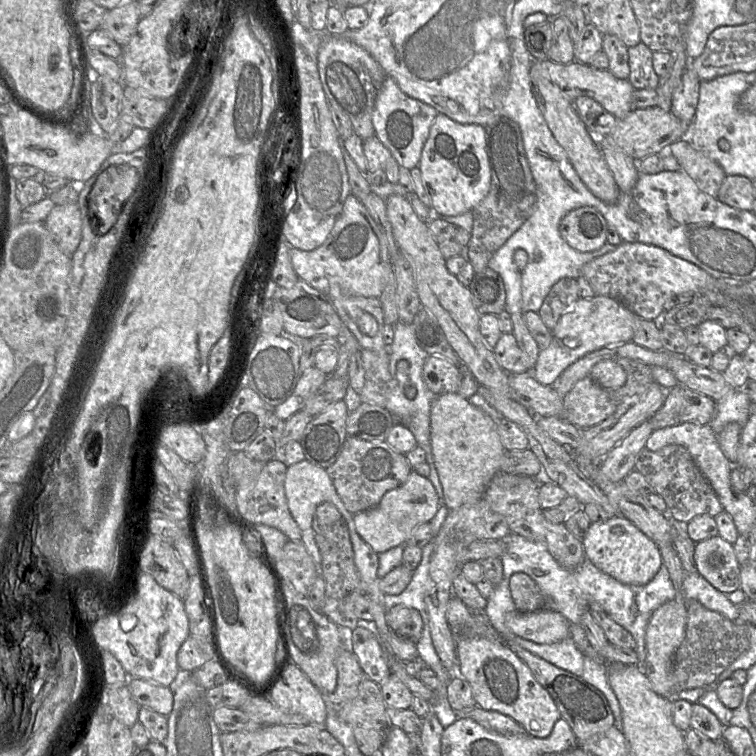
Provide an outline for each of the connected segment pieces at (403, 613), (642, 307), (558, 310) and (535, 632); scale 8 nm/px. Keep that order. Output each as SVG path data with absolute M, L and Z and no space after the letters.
M403 605L394 606L387 611L386 622L398 636L415 642L419 641L423 630L423 620L418 610Z
M624 242L614 251L593 259L583 267L582 276L590 283L596 295L615 299L625 305L639 319L652 321L661 319L666 311L665 303L670 298L687 292L700 294L711 288L712 281L716 280L693 263L677 257L663 248L639 242Z
M561 278L551 287L538 314L547 328L553 331L562 314L579 298L576 279Z
M554 610L513 611L506 616L508 628L516 635L537 644L561 642L570 635L570 622Z

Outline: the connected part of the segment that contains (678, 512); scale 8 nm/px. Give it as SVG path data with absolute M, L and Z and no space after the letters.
M671 444L659 450L643 449L635 462L634 470L640 472L663 497L669 516L679 522L689 522L696 516L715 517L724 509L710 482L695 464L689 451L681 445Z

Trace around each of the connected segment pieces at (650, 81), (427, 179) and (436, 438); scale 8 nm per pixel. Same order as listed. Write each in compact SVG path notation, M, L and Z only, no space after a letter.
M640 42L628 48L630 74L628 81L635 89L657 89L661 78L653 68L653 50Z
M438 114L424 144L418 168L429 204L440 217L472 211L486 197L491 185L486 128L479 124L461 124Z
M458 392L435 397L431 412L431 446L434 464L442 485L441 502L451 511L482 498L492 477L500 471L506 453L495 421Z

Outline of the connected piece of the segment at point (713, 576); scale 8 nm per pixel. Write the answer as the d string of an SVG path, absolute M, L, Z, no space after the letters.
M720 536L695 543L694 562L699 574L724 594L740 589L740 568L733 544Z

